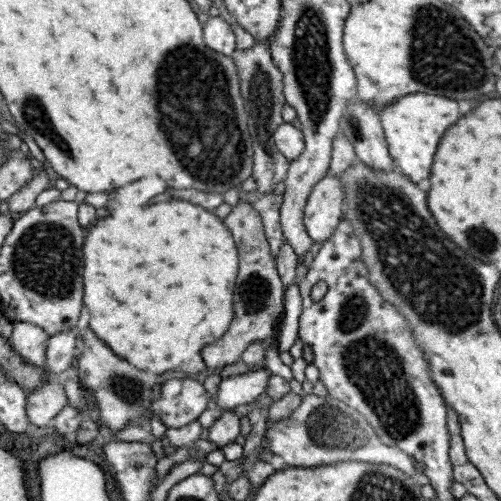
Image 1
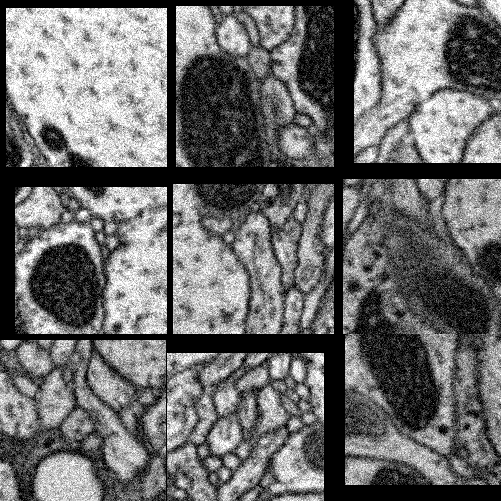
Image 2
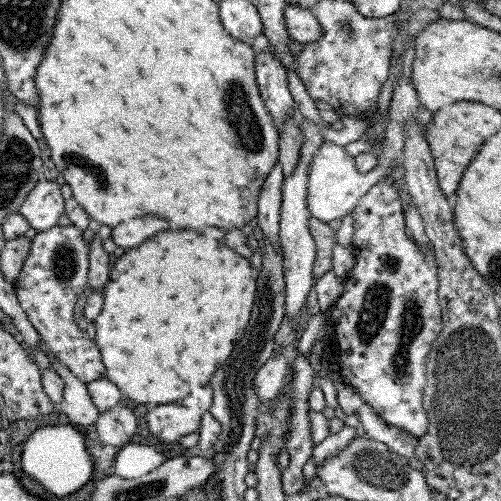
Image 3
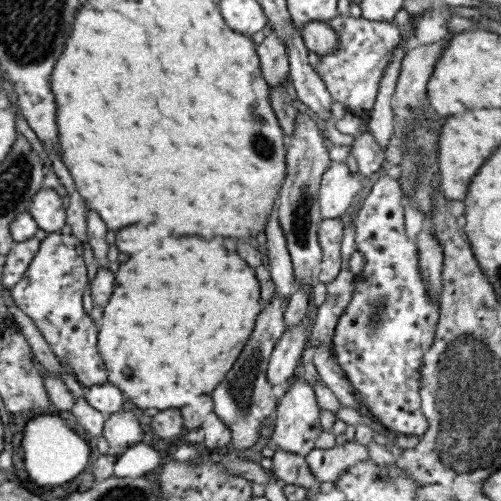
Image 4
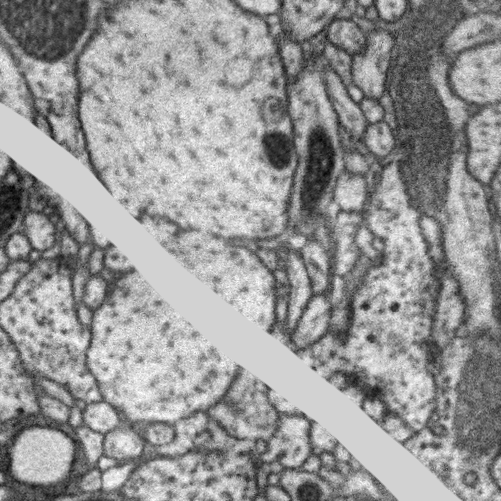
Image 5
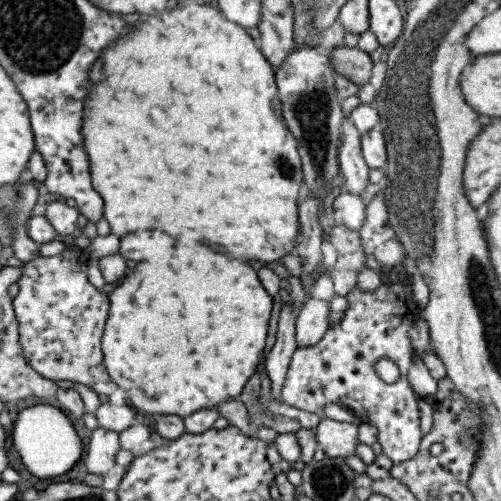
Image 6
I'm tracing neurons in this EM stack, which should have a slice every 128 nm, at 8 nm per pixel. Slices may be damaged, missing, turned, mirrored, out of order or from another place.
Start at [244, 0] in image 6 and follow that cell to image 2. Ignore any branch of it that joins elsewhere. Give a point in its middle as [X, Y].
[231, 35]

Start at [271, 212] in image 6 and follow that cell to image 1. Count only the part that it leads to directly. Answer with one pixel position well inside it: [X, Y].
[102, 60]

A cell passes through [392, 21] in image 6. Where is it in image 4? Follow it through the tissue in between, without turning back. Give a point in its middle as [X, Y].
[382, 3]

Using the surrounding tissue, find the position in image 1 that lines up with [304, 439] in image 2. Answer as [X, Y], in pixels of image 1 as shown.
[315, 421]

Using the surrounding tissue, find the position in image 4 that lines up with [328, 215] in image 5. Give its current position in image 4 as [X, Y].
[321, 224]

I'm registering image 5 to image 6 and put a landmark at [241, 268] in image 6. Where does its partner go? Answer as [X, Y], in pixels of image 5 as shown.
[249, 258]

